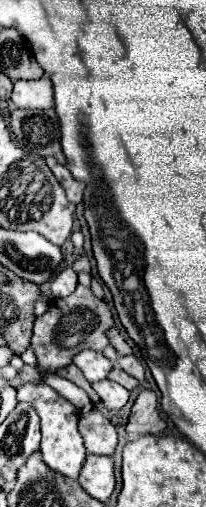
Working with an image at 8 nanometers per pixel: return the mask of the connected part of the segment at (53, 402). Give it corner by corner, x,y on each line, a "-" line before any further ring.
36,382
36,384
22,384
18,388
18,398
28,400
38,416
40,416
40,424
42,424
42,444
40,444
40,452
44,456
44,462
50,470
56,470
68,478
78,478
82,462
86,458
86,448
84,448
84,440
78,432
78,410
74,408
74,404
70,404
66,398
62,398
56,390
52,390
50,386
46,386
44,382

